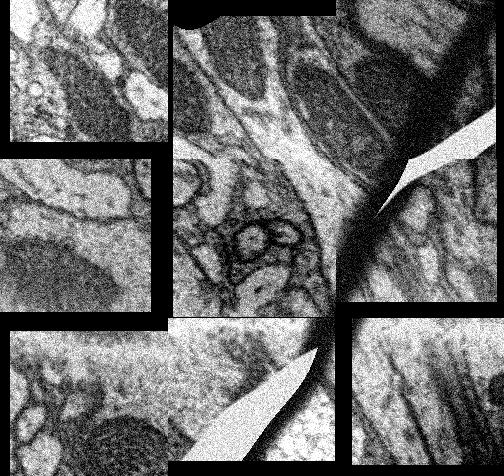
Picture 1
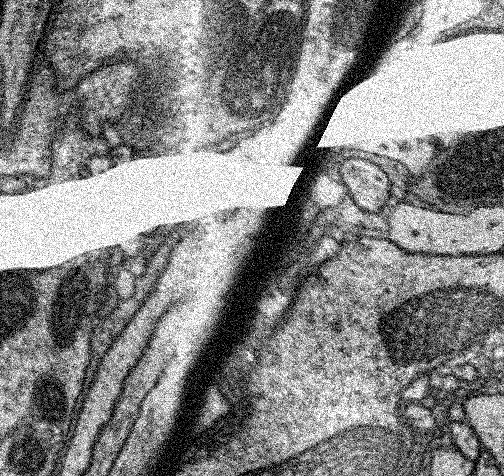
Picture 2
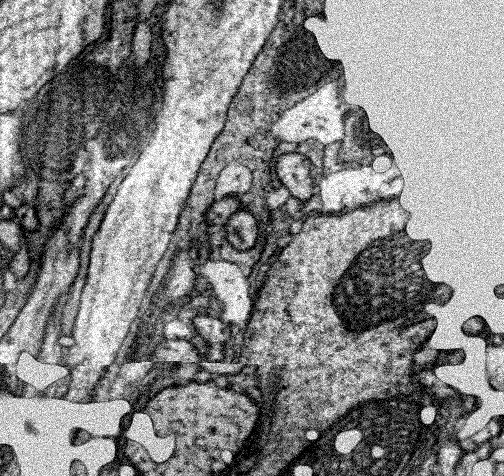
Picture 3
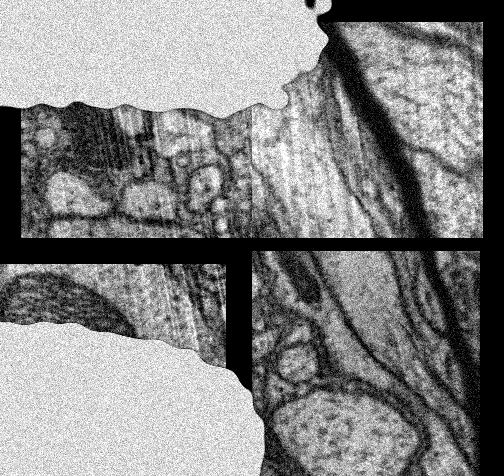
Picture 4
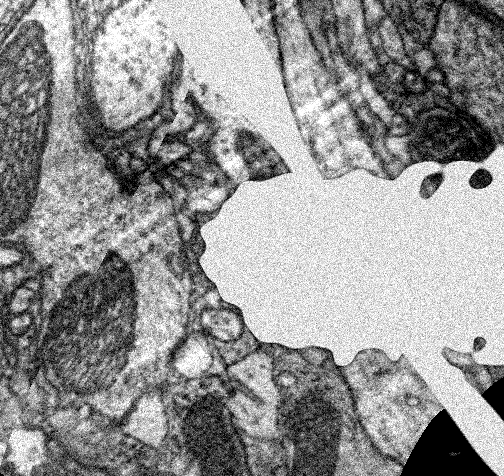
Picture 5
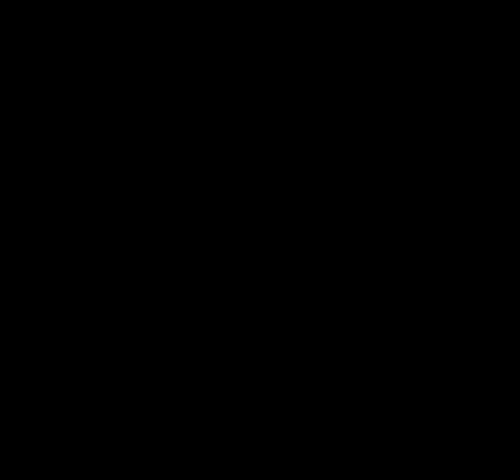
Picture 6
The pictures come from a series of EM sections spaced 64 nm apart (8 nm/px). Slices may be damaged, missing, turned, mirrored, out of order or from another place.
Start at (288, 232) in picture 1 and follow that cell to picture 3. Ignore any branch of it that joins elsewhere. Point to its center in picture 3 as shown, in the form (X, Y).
(218, 215)

